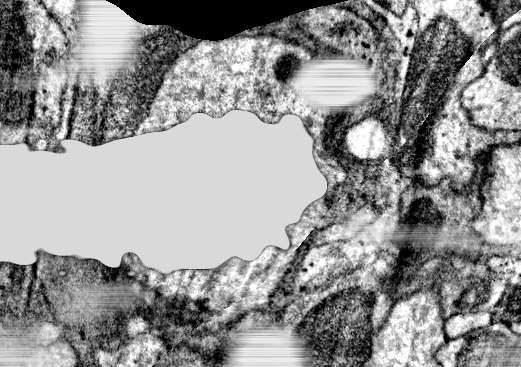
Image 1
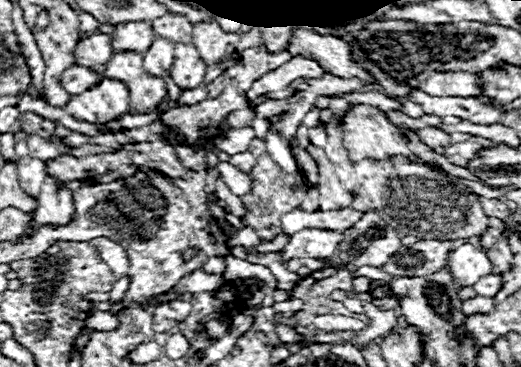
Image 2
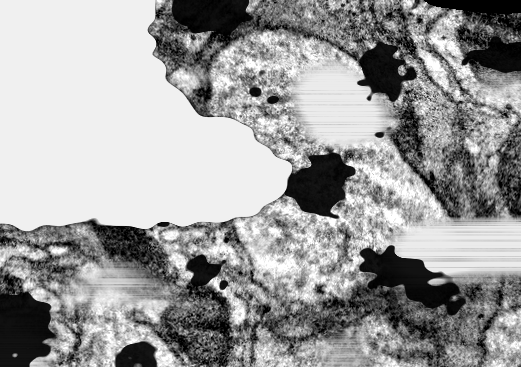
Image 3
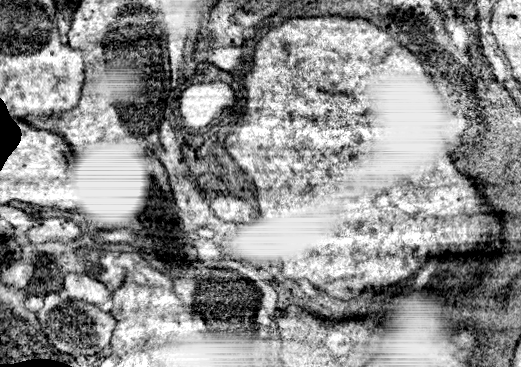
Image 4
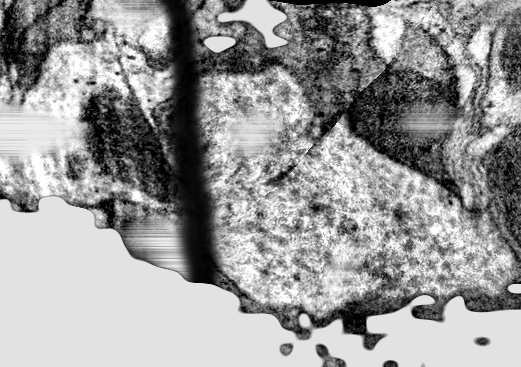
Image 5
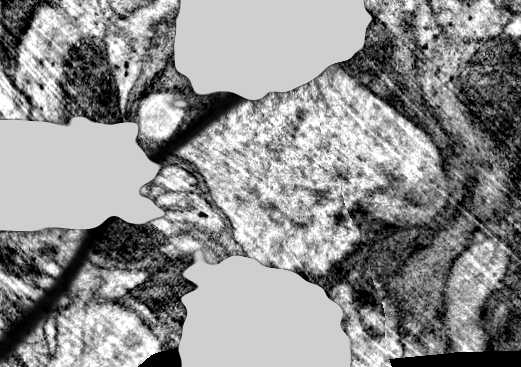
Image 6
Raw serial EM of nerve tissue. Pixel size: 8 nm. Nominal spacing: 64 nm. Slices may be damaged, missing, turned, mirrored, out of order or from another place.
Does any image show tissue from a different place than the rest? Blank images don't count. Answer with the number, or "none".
2

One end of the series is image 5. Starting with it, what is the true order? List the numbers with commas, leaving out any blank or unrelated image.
5, 6, 3, 4, 1

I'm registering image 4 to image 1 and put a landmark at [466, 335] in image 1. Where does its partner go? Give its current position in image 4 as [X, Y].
[86, 304]

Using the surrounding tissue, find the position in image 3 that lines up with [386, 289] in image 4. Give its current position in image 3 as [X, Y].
[352, 285]

